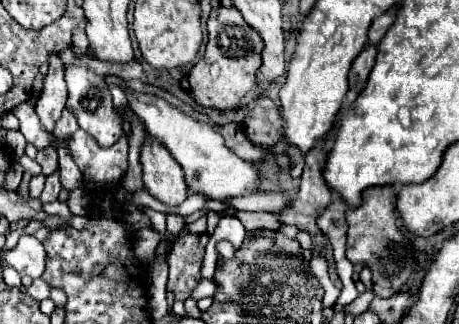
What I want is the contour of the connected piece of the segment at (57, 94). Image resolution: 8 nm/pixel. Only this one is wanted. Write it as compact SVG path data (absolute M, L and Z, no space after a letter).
M52 54L48 64L50 64L50 70L44 78L44 88L36 102L36 114L42 122L42 126L52 134L54 126L60 120L60 114L66 106L68 90L66 90L66 82L64 82L64 66L58 60L58 56Z

